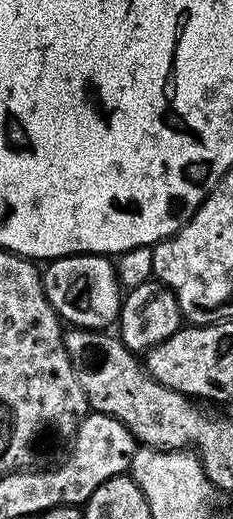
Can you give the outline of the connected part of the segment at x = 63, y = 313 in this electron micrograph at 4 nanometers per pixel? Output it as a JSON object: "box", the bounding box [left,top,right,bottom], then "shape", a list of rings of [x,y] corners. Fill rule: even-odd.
{"box":[42,254,122,330],"shape":[[[71,254],[65,258],[53,258],[43,267],[42,277],[50,304],[69,327],[104,330],[119,319],[122,287],[116,278],[111,257],[103,254]]]}

